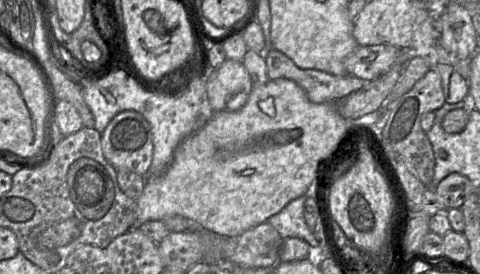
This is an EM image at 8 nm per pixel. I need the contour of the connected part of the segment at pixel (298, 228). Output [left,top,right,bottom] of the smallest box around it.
[267,196,318,249]

